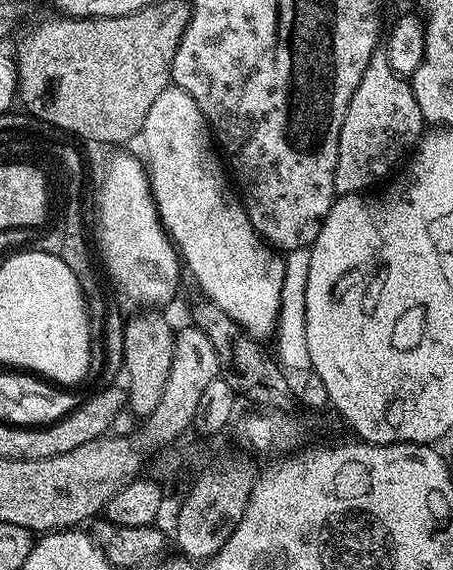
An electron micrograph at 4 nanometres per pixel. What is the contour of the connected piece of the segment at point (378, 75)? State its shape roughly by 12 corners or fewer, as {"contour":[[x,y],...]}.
{"contour":[[374,52],[341,126],[335,193],[393,173],[426,123]]}

